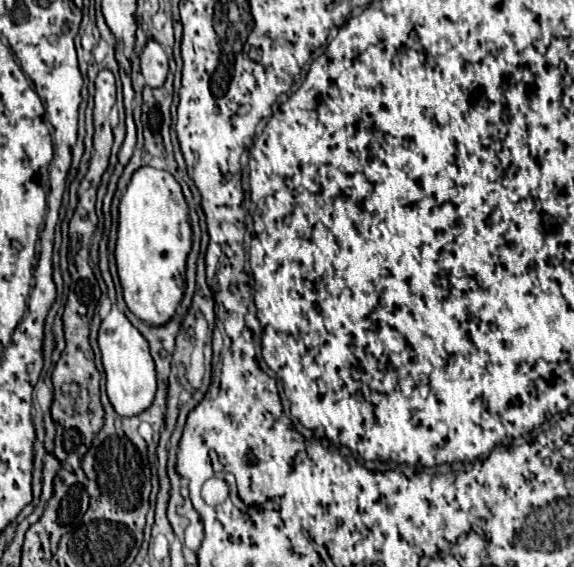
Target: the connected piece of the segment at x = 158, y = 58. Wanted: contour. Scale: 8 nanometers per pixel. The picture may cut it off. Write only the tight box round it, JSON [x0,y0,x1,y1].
[141,40,169,88]

